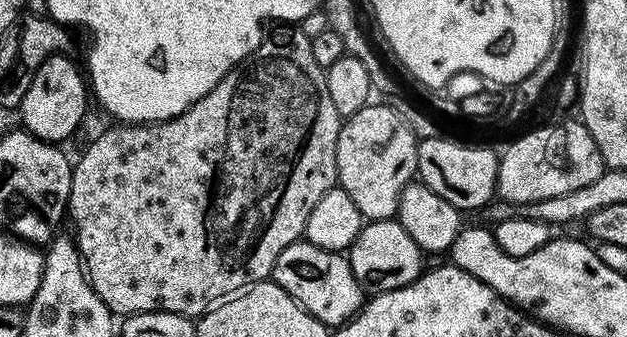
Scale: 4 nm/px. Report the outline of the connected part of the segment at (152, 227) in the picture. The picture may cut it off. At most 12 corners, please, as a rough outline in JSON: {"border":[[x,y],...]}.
{"border":[[312,36],[164,123],[67,202],[115,317],[272,278],[336,186]]}

